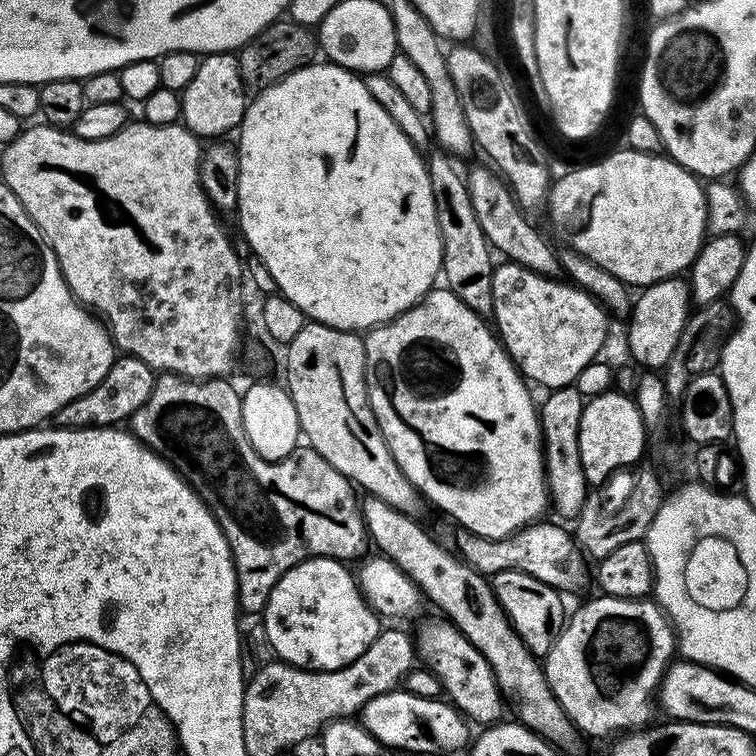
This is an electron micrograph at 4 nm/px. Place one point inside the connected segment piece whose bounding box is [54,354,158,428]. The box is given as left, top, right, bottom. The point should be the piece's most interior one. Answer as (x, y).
(128, 383)

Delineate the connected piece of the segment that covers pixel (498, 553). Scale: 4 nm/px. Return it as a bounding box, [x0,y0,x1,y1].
[457,520,590,594]

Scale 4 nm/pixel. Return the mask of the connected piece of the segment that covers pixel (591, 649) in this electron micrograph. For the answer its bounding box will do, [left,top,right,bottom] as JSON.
[542,594,678,738]

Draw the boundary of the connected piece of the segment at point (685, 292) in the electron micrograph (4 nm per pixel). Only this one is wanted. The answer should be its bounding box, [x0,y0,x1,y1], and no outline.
[628,278,690,368]

